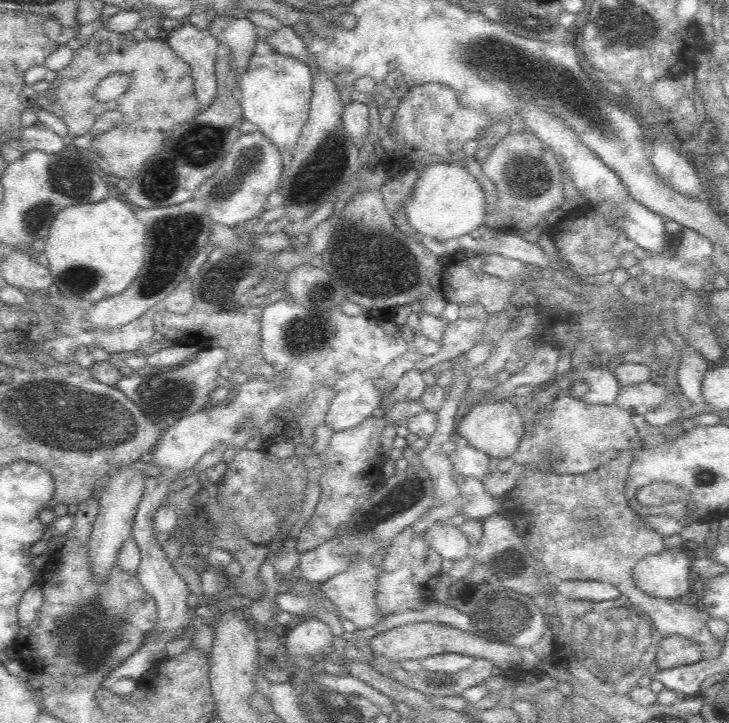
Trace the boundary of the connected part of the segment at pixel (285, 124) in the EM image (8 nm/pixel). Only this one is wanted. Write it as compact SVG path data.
M266 50L262 56L254 54L250 68L240 76L238 86L242 92L240 104L244 118L254 124L254 128L262 132L272 144L276 144L282 154L292 152L296 148L302 128L310 118L314 78L316 76L302 60L286 58L272 50Z

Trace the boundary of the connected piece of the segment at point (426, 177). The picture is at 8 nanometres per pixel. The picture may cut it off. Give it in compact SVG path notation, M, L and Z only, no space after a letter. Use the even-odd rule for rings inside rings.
M462 158L450 164L434 164L428 168L420 168L418 172L418 182L414 184L410 196L404 202L404 216L408 218L416 234L422 234L428 240L446 242L484 226L488 202L478 180L468 174Z

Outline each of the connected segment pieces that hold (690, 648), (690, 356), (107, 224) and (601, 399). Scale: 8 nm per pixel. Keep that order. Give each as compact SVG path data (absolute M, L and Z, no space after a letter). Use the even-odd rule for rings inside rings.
M674 634L674 636L668 636L660 642L652 670L662 672L662 670L678 668L678 666L696 664L698 660L702 660L702 650L700 650L698 642L694 642L692 638L684 638L684 636Z
M686 342L686 348L684 348L684 354L682 354L682 364L680 364L680 370L678 370L678 390L680 394L692 402L704 402L702 398L702 380L704 380L704 374L710 370L712 362L708 362L700 352L694 352L692 348L688 348L688 342Z
M102 200L98 204L78 204L60 210L50 226L50 234L46 238L46 256L50 262L50 272L54 278L54 286L60 288L62 296L78 296L86 302L100 302L114 294L128 290L144 264L144 238L146 226L138 220L136 212L130 210L122 200Z
M572 370L566 378L570 378L570 390L568 394L572 398L578 398L586 404L616 404L620 382L614 372L608 370L588 370L588 372L576 372Z

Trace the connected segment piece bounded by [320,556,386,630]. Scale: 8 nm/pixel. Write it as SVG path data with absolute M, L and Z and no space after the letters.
M376 556L370 560L364 560L356 566L350 566L344 574L330 578L328 582L320 584L322 596L328 598L334 606L336 612L342 620L350 620L356 624L358 630L368 630L374 628L386 614L382 614L380 608L376 608L374 600L376 600L376 590L378 590L378 578L380 578L380 570L382 570L382 560L384 556Z

